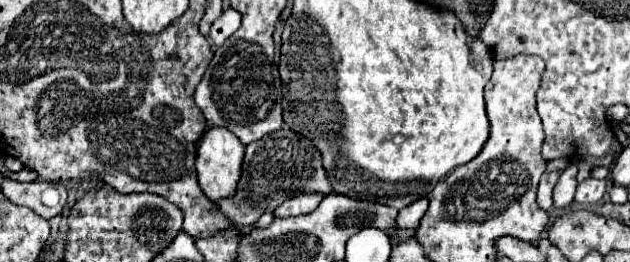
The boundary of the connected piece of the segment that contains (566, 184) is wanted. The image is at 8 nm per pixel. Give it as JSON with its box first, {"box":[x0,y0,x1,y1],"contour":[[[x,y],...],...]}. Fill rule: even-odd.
{"box":[553,166,577,208],"contour":[[[567,166],[555,186],[553,192],[553,200],[555,200],[555,208],[565,208],[573,202],[575,196],[575,188],[577,188],[577,166]]]}

